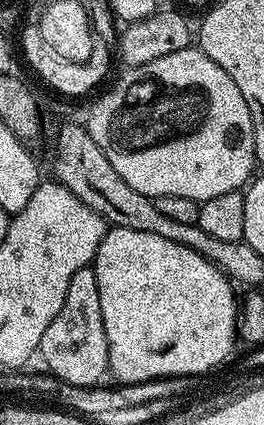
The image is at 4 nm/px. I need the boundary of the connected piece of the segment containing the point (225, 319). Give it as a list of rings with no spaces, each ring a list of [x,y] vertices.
[[[112,226],[111,229],[105,233],[102,244],[96,253],[96,260],[94,269],[98,276],[98,296],[102,300],[102,322],[106,328],[106,340],[108,341],[108,369],[111,377],[116,377],[115,380],[120,384],[135,384],[137,382],[149,382],[155,378],[186,378],[189,376],[197,376],[196,374],[204,374],[207,370],[212,370],[215,366],[220,366],[232,354],[232,349],[235,348],[236,342],[238,343],[238,298],[236,302],[236,294],[233,283],[230,281],[227,274],[223,274],[218,267],[215,266],[210,260],[206,260],[202,256],[198,256],[198,252],[194,252],[194,248],[186,248],[182,244],[174,244],[174,240],[166,240],[163,236],[154,236],[154,232],[134,232],[134,228],[122,228],[121,226]]]

